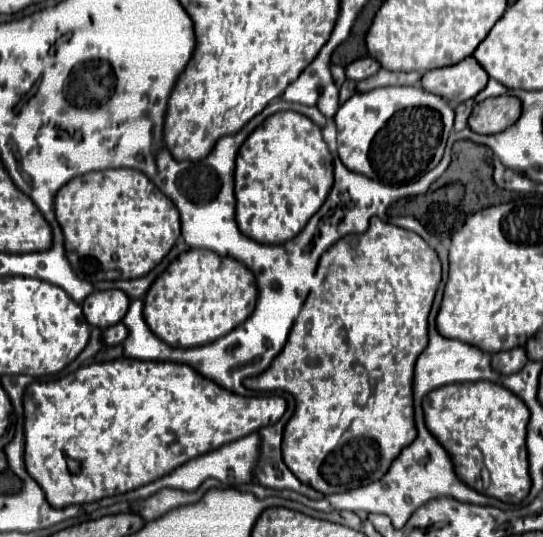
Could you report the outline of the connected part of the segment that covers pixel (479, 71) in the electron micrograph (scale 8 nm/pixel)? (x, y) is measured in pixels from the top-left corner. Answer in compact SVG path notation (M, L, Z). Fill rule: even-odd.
M465 58L459 64L425 72L421 84L427 92L447 98L453 106L477 96L487 86L489 74L473 58Z

